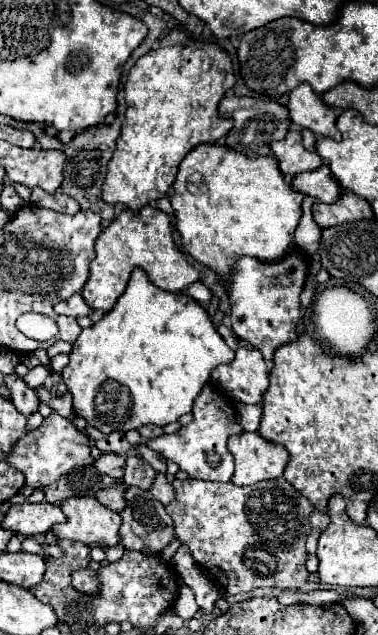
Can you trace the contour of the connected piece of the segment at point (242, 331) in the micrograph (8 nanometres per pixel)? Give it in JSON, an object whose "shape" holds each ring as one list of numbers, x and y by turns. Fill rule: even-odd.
{"shape":[[296,250,288,252,280,264,262,262,252,256,240,256,232,264,230,282,228,282,228,302,230,302,230,320,236,336,252,340,256,348,262,350,264,360,270,364,272,354,278,346,290,340,290,330,294,330,302,312,298,306,298,296,304,290,308,278,308,260],[288,266,288,268,286,268]]}

